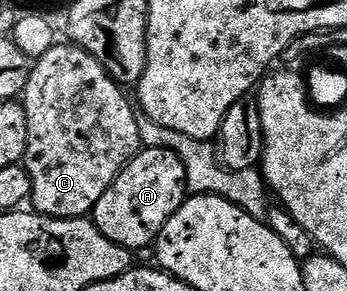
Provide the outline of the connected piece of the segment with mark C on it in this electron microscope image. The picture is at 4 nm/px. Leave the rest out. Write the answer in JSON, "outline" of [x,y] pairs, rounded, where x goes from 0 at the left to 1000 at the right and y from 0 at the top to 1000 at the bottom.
{"outline":[[[164,148],[153,158],[141,182],[127,182],[124,196],[101,206],[86,265],[78,271],[75,306],[58,333],[61,364],[75,388],[78,409],[78,505],[69,529],[66,574],[78,584],[78,601],[89,622],[86,687],[95,722],[112,729],[115,739],[179,746],[182,753],[239,749],[262,735],[268,715],[277,711],[297,663],[346,601],[352,577],[409,512],[406,450],[398,443],[395,385],[389,364],[380,361],[363,333],[360,313],[349,289],[323,271],[300,227],[259,182],[248,182],[242,168],[210,148]]]}

